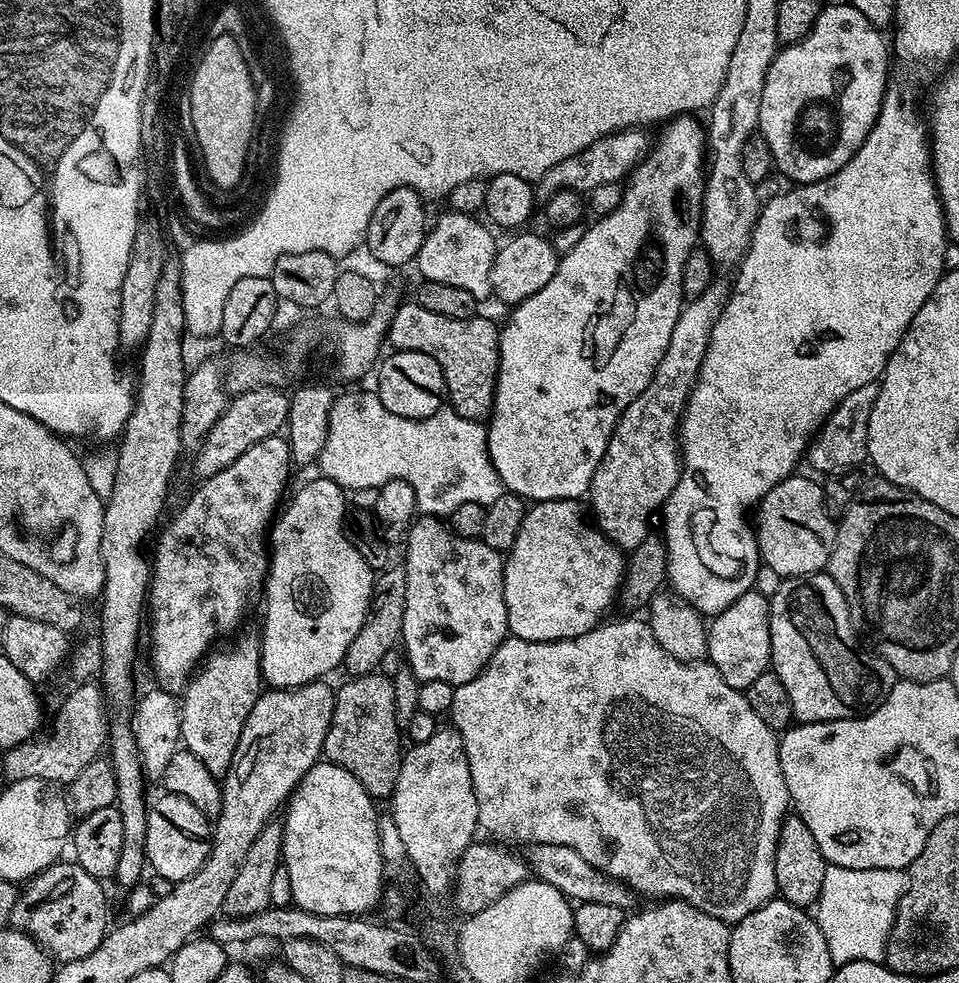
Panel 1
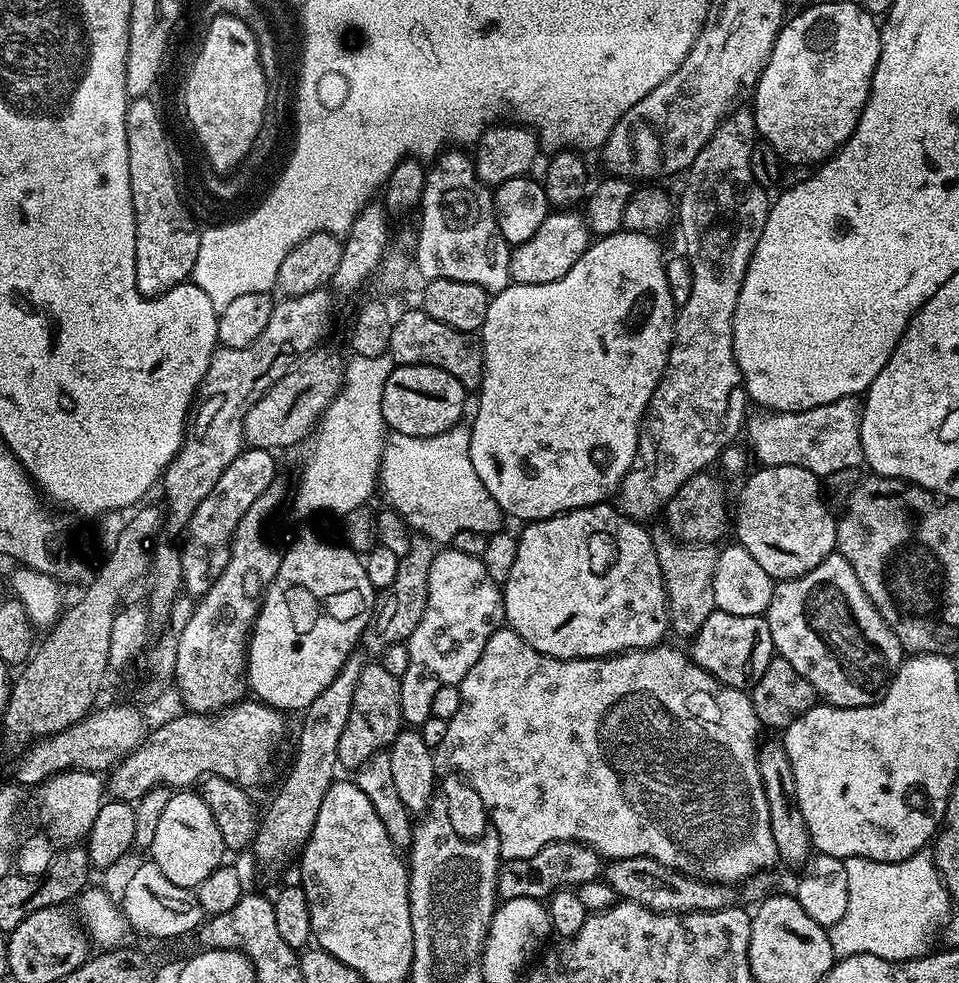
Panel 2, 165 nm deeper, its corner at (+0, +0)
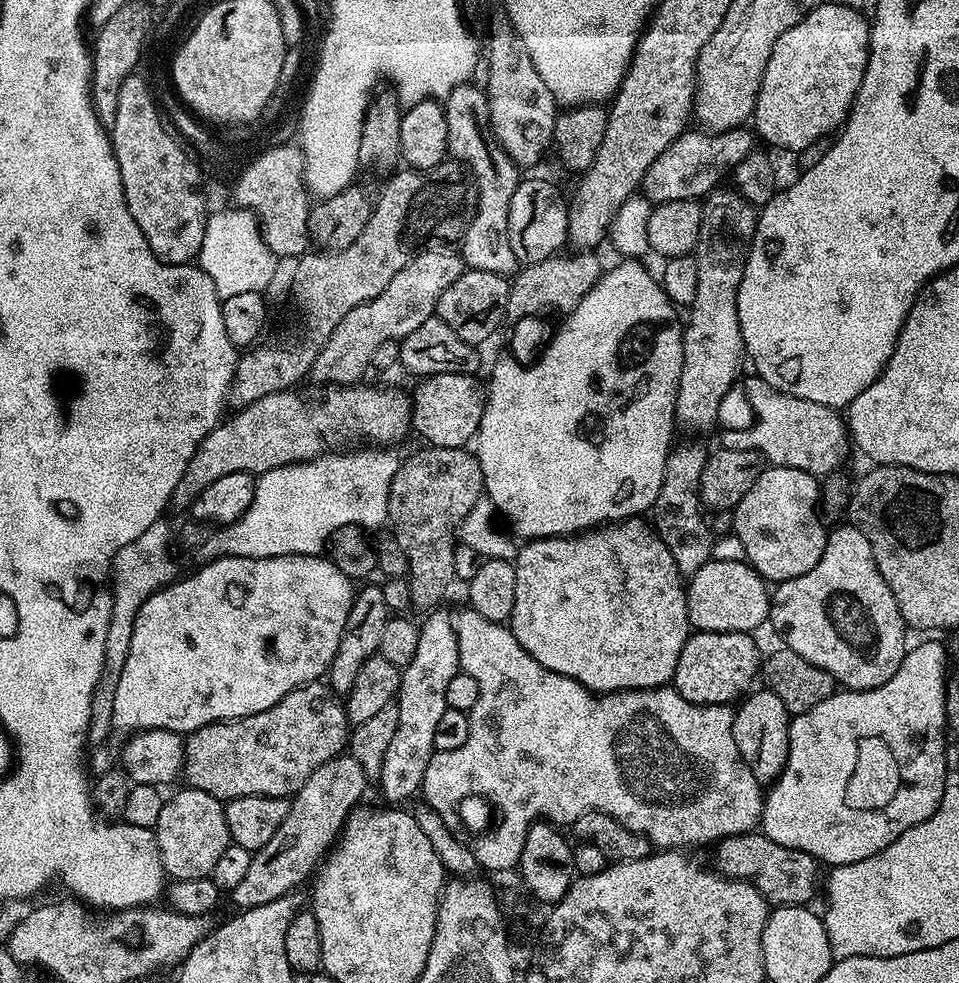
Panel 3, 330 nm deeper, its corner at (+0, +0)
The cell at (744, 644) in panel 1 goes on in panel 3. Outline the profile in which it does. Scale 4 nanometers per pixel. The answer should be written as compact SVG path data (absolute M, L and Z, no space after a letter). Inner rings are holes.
M693 631L682 646L678 666L672 675L671 683L676 692L682 694L686 702L695 704L731 705L735 696L743 697L753 687L752 679L762 668L762 652L760 656L754 637L746 632Z

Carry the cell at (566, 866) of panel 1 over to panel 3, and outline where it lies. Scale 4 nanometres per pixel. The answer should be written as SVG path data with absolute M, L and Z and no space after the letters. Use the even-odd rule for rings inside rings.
M759 831L727 836L715 845L715 871L730 880L746 880L763 894L772 906L804 906L816 892L818 861L802 850L794 850L774 842Z

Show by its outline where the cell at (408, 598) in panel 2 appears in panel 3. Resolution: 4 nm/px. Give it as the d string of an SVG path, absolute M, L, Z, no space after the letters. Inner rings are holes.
M424 446L421 452L414 453L409 460L405 459L394 474L387 523L408 559L406 581L413 609L436 610L443 605L440 603L448 587L457 579L454 554L458 536L452 533L452 512L466 514L483 492L482 466L467 447Z

